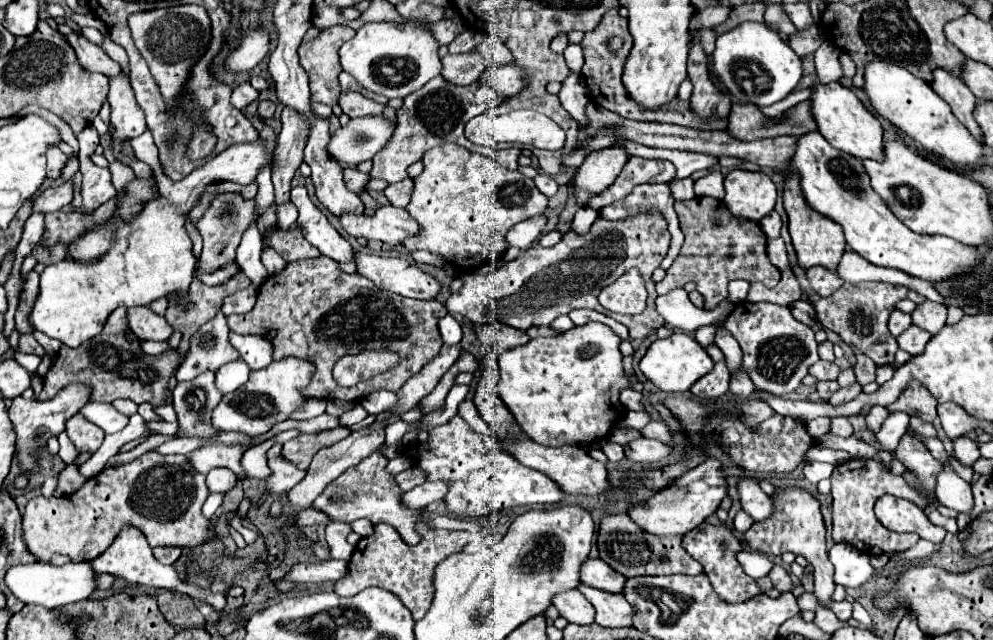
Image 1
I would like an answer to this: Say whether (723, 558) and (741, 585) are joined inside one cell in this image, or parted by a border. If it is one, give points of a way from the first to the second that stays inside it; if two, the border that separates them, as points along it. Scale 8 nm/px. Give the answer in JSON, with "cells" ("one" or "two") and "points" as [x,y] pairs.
{"cells":"one","points":[[726,575]]}

